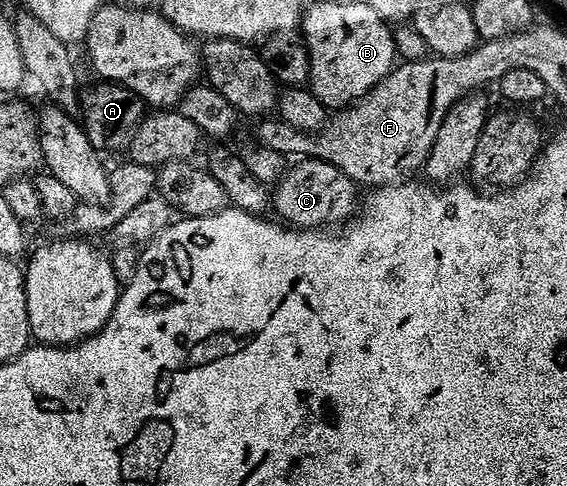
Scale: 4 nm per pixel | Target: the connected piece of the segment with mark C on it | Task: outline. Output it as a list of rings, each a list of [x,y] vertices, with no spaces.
[[[311,158],[299,163],[302,163],[299,167],[291,166],[273,188],[272,207],[278,210],[277,218],[287,219],[282,221],[294,229],[326,229],[329,223],[345,224],[353,220],[360,207],[359,188],[354,180],[321,159]]]

